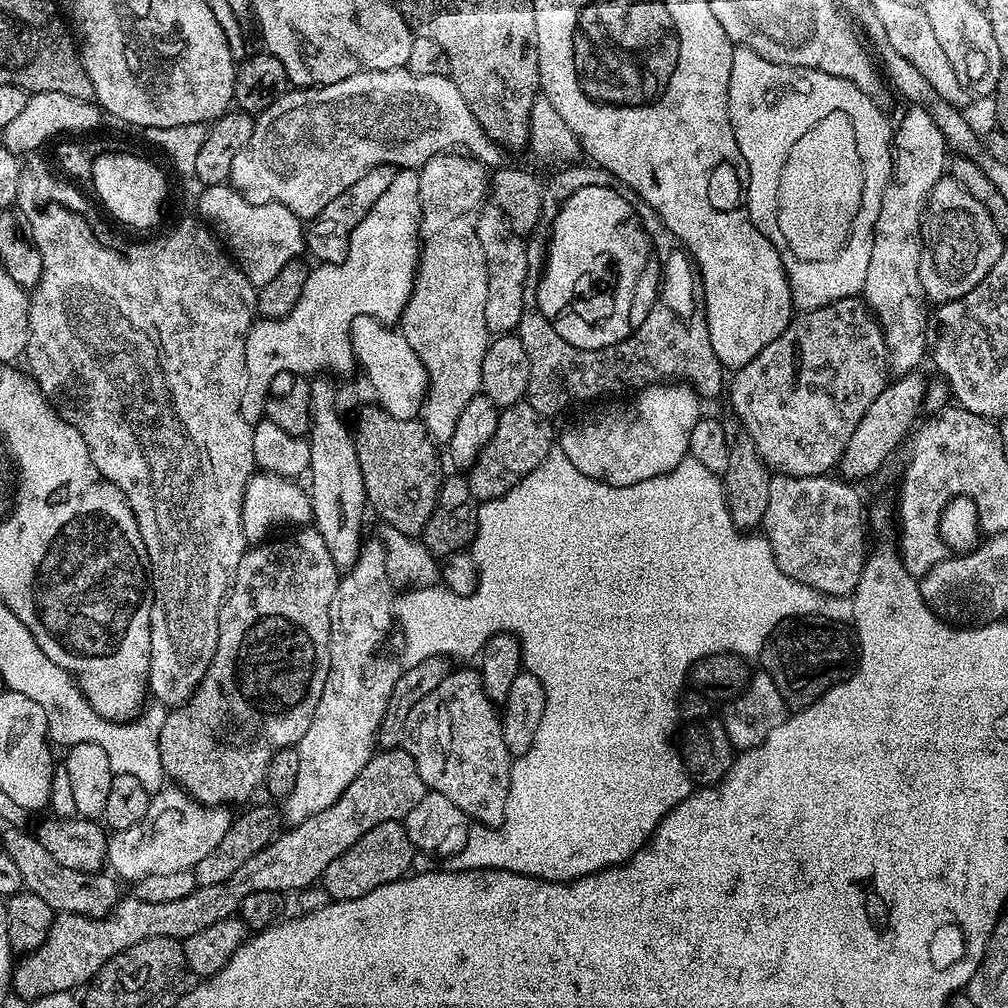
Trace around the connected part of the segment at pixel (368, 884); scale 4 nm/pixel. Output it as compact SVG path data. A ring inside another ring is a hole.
M398 820L382 822L374 826L346 854L334 858L330 866L326 866L322 877L322 887L329 901L362 898L362 894L370 894L370 890L378 890L378 886L386 886L390 882L400 880L413 871L412 859L417 859L416 847L410 842L410 834L406 834L403 823Z

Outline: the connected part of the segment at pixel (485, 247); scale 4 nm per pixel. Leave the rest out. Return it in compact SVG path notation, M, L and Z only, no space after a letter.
M485 203L478 214L478 243L482 245L482 254L488 267L488 289L486 290L486 326L492 334L512 334L519 329L524 311L524 283L528 277L528 246L525 237L512 229L504 212L494 203Z

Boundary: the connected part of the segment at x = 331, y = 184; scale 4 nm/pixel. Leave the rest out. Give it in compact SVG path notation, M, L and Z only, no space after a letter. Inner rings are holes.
M402 67L350 74L350 78L342 78L342 82L323 84L320 88L289 90L279 96L265 112L255 117L256 125L250 134L250 142L246 142L246 146L234 154L234 162L230 166L230 183L250 202L281 204L299 216L301 221L310 222L327 204L334 202L338 194L354 186L354 182L358 182L358 178L362 178L362 174L374 166L390 164L397 170L419 170L426 162L430 162L430 158L460 145L467 155L487 169L501 167L505 163L505 151L481 128L474 138L470 132L466 138L466 134L462 134L462 126L456 126L458 122L446 122L444 128L418 128L416 122L420 116L428 114L430 120L438 120L436 104L448 104L446 96L456 94L456 89L451 75L414 74L407 67Z

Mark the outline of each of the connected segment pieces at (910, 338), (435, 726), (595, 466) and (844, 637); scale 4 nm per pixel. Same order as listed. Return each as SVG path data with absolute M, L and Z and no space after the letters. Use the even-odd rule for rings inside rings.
M912 106L908 110L900 120L900 128L898 124L892 134L892 177L888 179L888 185L882 194L878 218L874 222L870 266L866 269L866 282L862 293L864 303L874 313L876 321L884 331L888 347L888 367L897 377L917 371L921 367L920 359L925 359L928 350L926 330L930 308L926 303L922 282L918 278L920 251L924 248L924 211L928 205L930 190L934 190L938 181L945 179L946 169L950 164L949 146L942 136L942 131L935 125L934 118L924 107Z
M460 666L457 670L449 671L448 677L422 702L418 702L410 710L406 718L406 730L404 731L403 747L414 758L414 766L418 766L418 774L422 774L422 782L425 789L446 794L458 810L467 814L469 821L476 824L485 824L488 828L499 828L506 814L506 798L510 794L510 774L512 773L512 761L514 757L506 748L503 738L503 726L501 713L497 705L486 694L482 686L482 678L479 671L468 669L468 666Z
M661 382L649 388L639 389L625 404L612 404L601 412L592 412L572 424L564 433L559 433L558 448L586 474L586 478L594 478L603 484L618 486L634 486L638 482L646 482L646 478L658 478L658 474L666 474L678 466L688 455L690 433L702 419L700 412L701 397L696 395L691 386L683 382Z
M793 618L776 627L764 643L758 657L759 667L778 686L789 709L799 710L810 706L826 690L841 684L856 670L858 640L853 629L839 620Z

